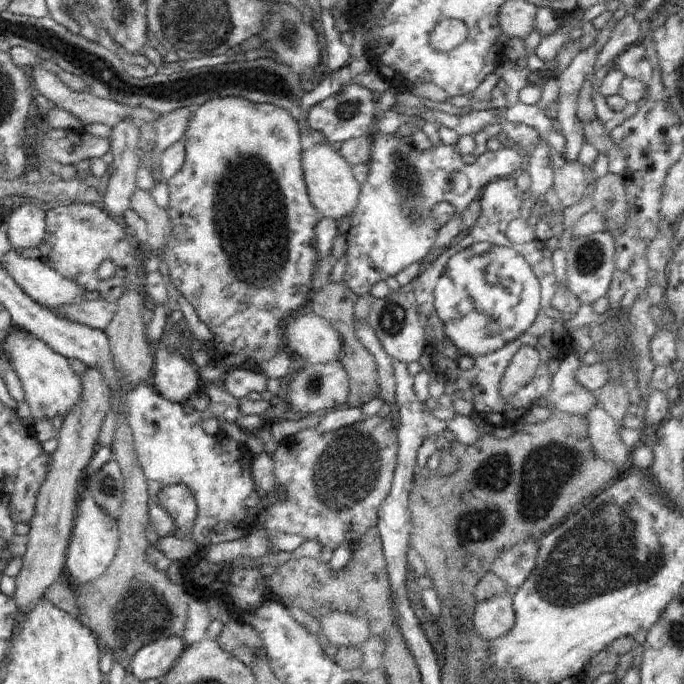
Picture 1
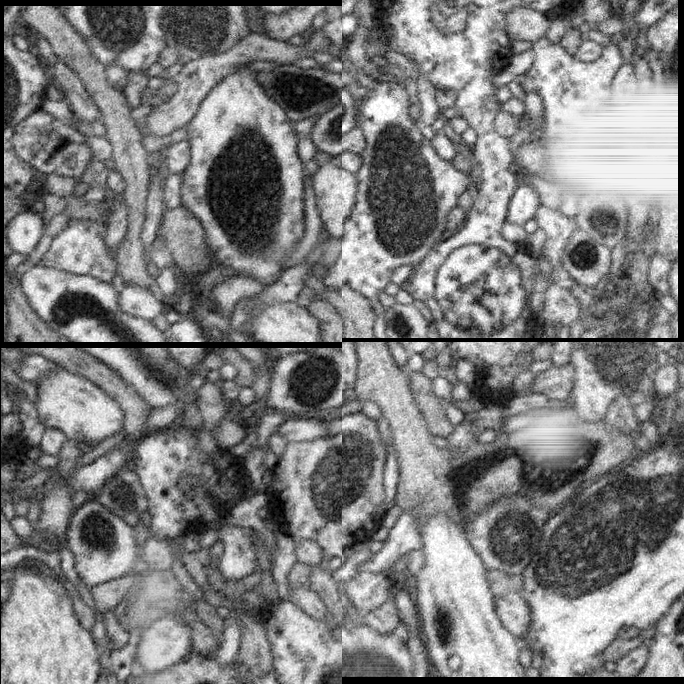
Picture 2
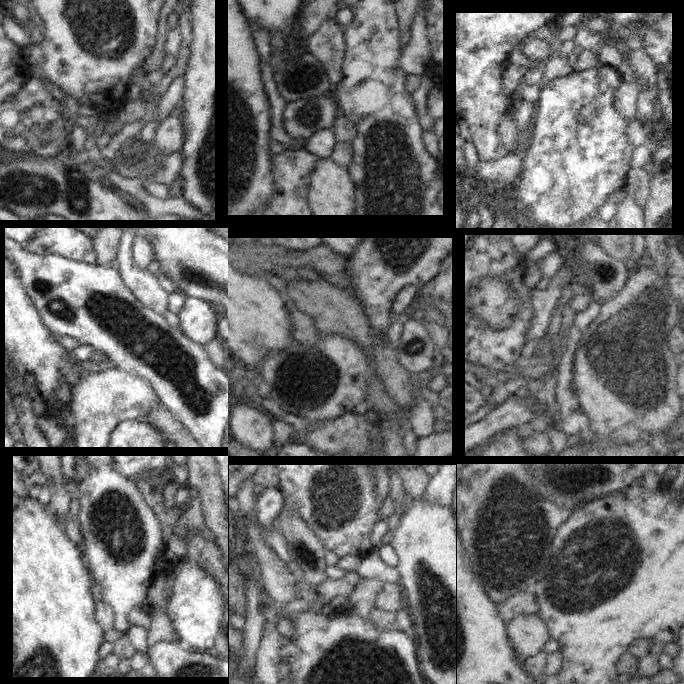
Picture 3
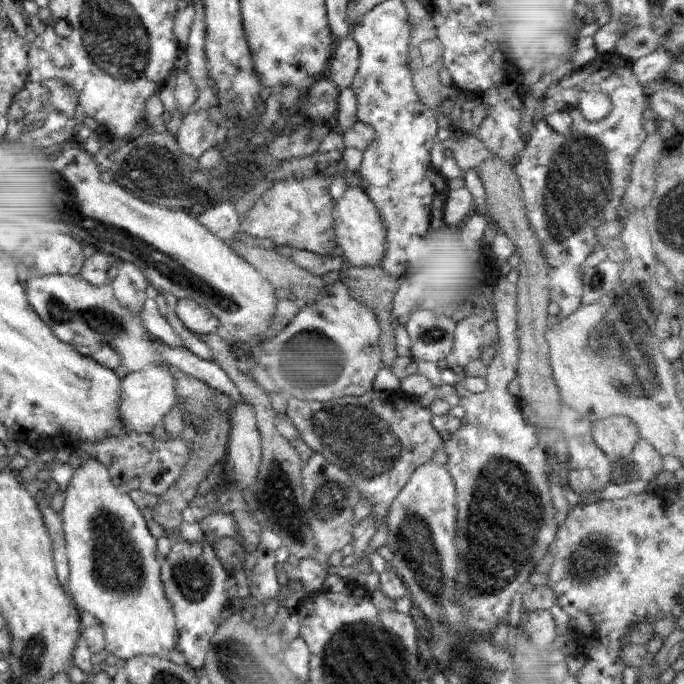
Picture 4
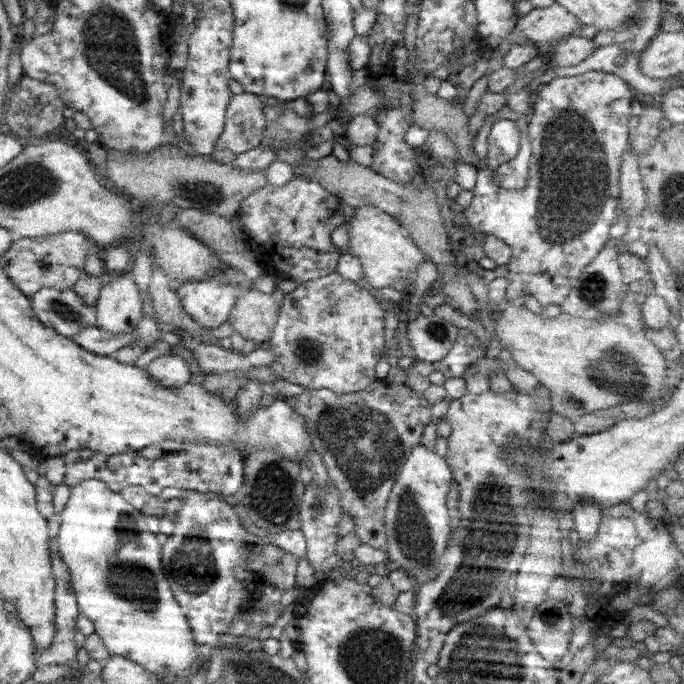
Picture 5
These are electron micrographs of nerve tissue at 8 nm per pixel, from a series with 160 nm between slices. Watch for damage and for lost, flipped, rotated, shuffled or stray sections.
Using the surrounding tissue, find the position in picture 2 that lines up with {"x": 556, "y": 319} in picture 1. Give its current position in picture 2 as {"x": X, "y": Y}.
{"x": 550, "y": 314}

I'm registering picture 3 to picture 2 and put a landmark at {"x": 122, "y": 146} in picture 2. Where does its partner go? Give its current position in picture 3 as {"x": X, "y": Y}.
{"x": 105, "y": 131}

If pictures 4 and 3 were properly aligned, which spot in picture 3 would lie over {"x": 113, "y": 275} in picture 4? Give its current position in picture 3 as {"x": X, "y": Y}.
{"x": 117, "y": 266}

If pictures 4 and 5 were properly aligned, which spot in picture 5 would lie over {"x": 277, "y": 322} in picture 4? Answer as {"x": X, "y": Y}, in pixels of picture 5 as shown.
{"x": 277, "y": 322}

